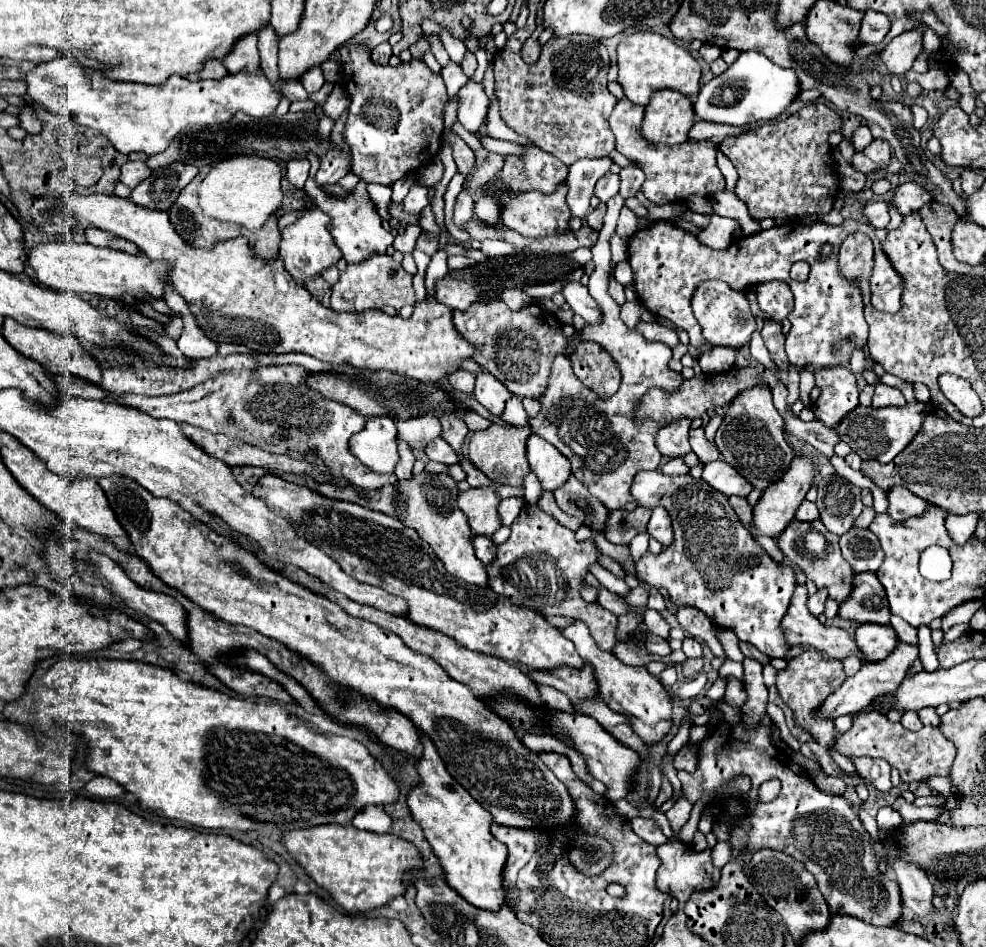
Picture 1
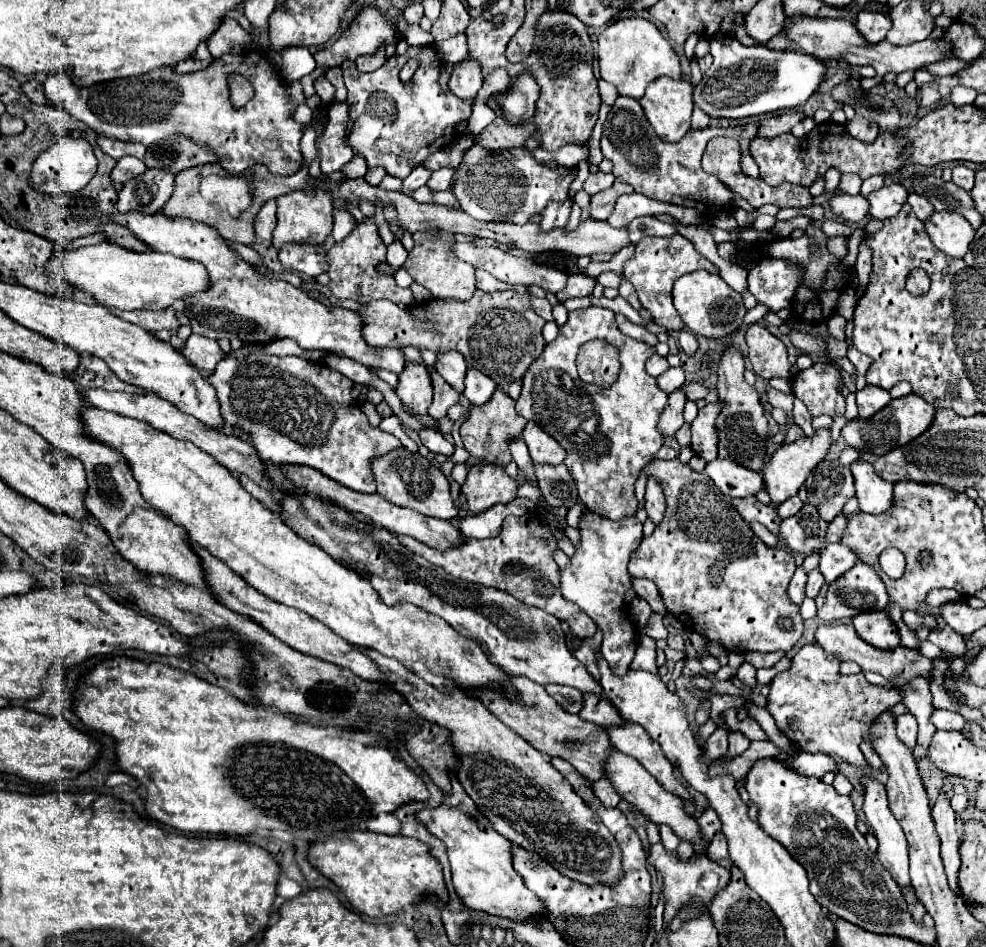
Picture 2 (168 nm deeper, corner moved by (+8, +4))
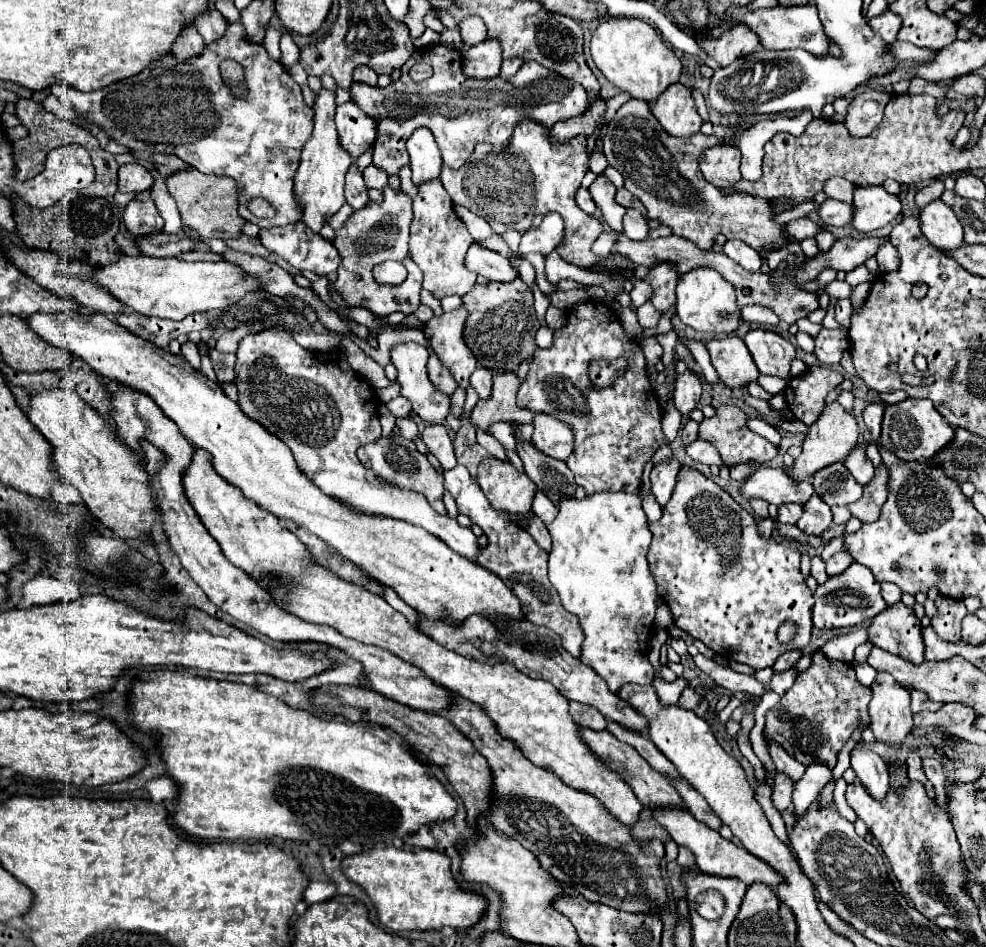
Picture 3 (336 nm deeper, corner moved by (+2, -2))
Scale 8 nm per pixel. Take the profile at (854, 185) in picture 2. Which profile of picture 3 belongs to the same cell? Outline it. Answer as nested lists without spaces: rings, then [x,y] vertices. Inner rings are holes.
[[[831,177],[831,179],[827,179],[825,185],[823,185],[823,191],[827,193],[827,197],[833,197],[833,199],[845,201],[845,203],[851,203],[853,189],[855,189],[855,185],[849,183],[849,181],[843,179],[843,177]]]

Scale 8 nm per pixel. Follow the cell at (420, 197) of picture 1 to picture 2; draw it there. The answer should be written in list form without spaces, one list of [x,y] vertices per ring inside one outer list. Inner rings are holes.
[[[417,165],[405,179],[403,179],[403,191],[405,193],[413,193],[419,187],[423,187],[431,177],[431,171],[427,171],[423,165]]]

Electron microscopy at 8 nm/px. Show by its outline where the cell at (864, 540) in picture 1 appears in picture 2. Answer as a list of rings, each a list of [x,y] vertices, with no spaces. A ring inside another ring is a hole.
[[[841,541],[825,545],[825,549],[821,551],[821,567],[819,571],[823,573],[827,583],[833,583],[837,577],[841,577],[845,571],[849,571],[857,561],[861,561],[861,557],[857,557],[857,553],[853,553],[853,549],[849,549],[847,545],[841,545]]]

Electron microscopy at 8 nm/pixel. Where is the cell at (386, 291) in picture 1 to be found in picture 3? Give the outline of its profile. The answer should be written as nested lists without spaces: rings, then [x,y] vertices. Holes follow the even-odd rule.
[[[385,185],[381,203],[369,201],[369,205],[365,205],[363,209],[353,211],[351,219],[347,219],[347,223],[339,231],[335,231],[333,245],[341,255],[335,289],[351,307],[365,307],[375,315],[389,315],[395,311],[409,315],[419,307],[423,273],[410,257],[408,257],[407,279],[399,285],[377,283],[371,273],[375,265],[387,259],[406,263],[411,219],[413,219],[411,197],[403,189],[395,191],[391,185]]]

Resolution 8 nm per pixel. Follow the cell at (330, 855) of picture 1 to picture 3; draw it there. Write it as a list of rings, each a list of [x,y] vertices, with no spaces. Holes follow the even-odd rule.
[[[411,845],[371,849],[343,861],[343,873],[359,883],[373,899],[381,925],[391,931],[439,931],[443,927],[469,929],[487,913],[487,899],[459,887],[451,875],[451,859],[433,849]]]

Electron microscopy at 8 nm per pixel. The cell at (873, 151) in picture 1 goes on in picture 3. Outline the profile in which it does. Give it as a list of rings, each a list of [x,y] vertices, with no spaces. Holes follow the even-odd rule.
[[[865,91],[857,95],[845,115],[845,127],[853,137],[865,137],[875,131],[883,119],[883,109],[891,95],[883,91]]]

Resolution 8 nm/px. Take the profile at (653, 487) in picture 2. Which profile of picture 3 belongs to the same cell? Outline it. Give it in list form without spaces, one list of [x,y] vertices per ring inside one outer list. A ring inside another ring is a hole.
[[[671,457],[667,461],[657,463],[651,471],[651,491],[657,497],[661,507],[665,507],[665,503],[671,499],[671,493],[675,487],[675,477],[677,477],[679,469],[681,469],[679,461],[675,457]]]

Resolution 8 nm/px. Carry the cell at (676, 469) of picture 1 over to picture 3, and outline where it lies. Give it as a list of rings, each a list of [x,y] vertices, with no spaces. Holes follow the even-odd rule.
[[[695,439],[693,443],[685,445],[685,451],[691,459],[699,461],[699,463],[705,463],[705,465],[717,465],[719,467],[723,466],[723,461],[721,461],[721,455],[719,451],[705,439]]]

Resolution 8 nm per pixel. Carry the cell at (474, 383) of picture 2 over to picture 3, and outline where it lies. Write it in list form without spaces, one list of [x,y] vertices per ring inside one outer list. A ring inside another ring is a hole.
[[[477,367],[475,373],[471,375],[471,385],[475,387],[475,391],[479,393],[481,399],[489,399],[489,395],[491,395],[491,371],[487,371],[485,367]]]

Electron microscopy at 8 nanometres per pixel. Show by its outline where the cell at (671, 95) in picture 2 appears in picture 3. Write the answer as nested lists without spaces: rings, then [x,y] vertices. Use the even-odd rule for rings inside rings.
[[[673,83],[671,87],[667,87],[651,105],[651,113],[673,137],[695,135],[699,133],[699,127],[703,123],[697,113],[691,89],[681,83]]]

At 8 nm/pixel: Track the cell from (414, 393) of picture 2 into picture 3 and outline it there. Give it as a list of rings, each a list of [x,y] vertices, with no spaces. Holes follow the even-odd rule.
[[[397,343],[391,347],[391,363],[397,367],[397,383],[401,385],[401,395],[407,397],[413,403],[413,411],[427,423],[443,423],[451,409],[451,397],[441,395],[439,389],[433,387],[433,383],[427,377],[427,347],[419,343]]]

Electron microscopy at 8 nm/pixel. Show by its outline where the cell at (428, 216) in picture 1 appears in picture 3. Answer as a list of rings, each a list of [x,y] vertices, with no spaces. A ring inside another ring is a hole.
[[[473,243],[465,255],[465,265],[477,273],[483,275],[489,281],[513,281],[517,277],[517,271],[509,265],[505,257],[501,257],[495,251],[489,251],[477,243]]]

